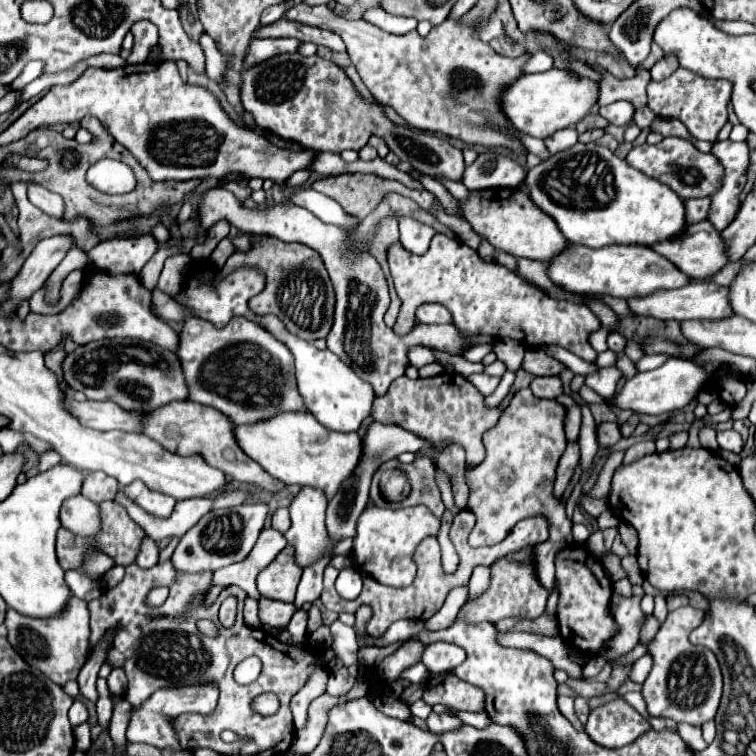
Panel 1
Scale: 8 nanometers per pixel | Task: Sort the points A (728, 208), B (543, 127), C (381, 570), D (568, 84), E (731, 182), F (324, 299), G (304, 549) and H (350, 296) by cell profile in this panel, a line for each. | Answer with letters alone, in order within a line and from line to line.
A E
B D
C
F
G
H

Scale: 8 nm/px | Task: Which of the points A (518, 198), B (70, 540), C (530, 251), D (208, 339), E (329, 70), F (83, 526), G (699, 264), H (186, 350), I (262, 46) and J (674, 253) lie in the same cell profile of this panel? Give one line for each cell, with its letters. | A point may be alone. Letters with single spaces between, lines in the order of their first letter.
A C
B
D H
E
F
G J
I

